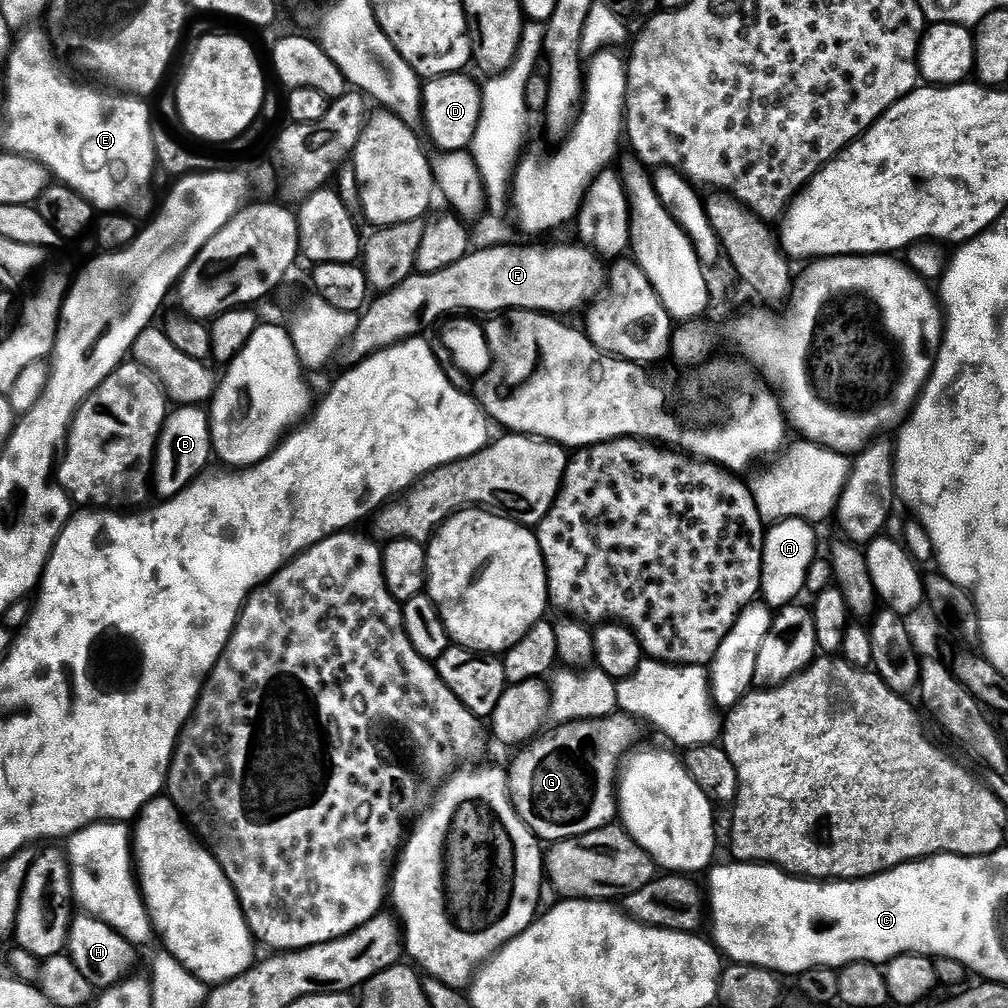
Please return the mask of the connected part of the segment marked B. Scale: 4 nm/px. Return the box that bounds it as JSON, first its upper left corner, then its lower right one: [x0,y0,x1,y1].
[150,406,213,498]

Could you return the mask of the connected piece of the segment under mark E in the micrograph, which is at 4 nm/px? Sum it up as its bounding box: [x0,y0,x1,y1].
[6,48,157,218]

